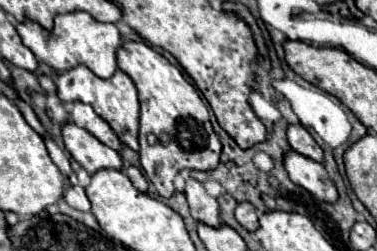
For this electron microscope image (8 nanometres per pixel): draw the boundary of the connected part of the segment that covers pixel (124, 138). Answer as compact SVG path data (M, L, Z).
M79 65L79 67L73 67L65 73L59 73L55 77L55 85L57 85L57 97L61 99L61 103L67 103L67 101L89 103L95 109L95 113L109 123L109 127L113 129L113 133L119 137L119 141L123 145L127 145L133 151L139 149L139 143L137 143L139 99L137 99L135 83L131 81L129 75L125 75L123 71L117 71L113 77L101 79L101 77L93 75L85 65Z

